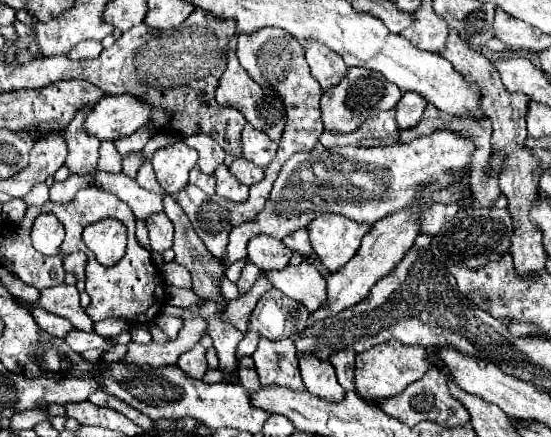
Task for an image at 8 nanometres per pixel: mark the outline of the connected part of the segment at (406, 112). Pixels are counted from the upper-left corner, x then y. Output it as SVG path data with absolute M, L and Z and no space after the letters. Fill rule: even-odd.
M414 91L404 93L400 103L396 105L396 111L398 111L396 119L398 119L400 129L414 127L420 121L424 109L426 109L426 99L420 93L414 93Z

